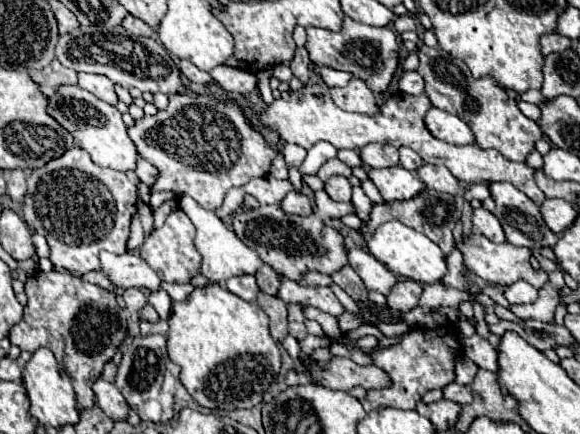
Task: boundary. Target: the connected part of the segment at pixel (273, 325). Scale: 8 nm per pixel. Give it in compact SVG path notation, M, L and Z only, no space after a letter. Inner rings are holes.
M258 292L258 306L270 316L270 334L276 342L288 336L288 306L266 292Z

